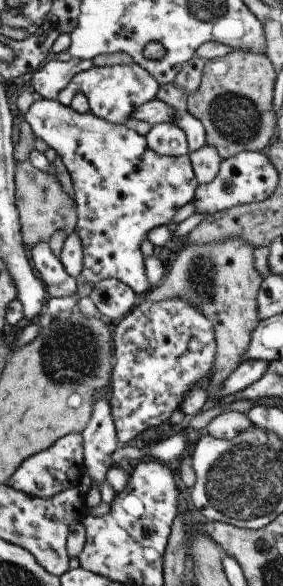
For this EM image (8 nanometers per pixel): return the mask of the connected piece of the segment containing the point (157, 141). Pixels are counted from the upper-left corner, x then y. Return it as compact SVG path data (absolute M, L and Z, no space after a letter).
M174 122L152 125L145 137L148 146L159 155L179 157L189 154L187 136Z

